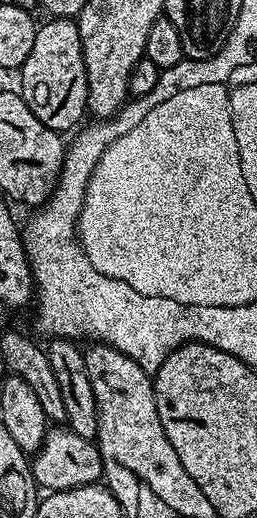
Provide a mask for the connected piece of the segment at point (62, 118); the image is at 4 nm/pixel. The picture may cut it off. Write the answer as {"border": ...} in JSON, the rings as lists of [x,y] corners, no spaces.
{"border":[[[49,18],[46,19],[46,21],[46,24],[42,23],[40,27],[38,27],[37,33],[35,34],[35,46],[31,46],[31,54],[27,54],[25,63],[22,64],[19,69],[19,75],[21,75],[21,88],[19,87],[19,95],[27,102],[27,106],[31,110],[31,114],[35,114],[35,118],[39,118],[39,122],[43,122],[43,126],[47,126],[51,130],[65,134],[68,133],[68,128],[74,127],[73,129],[76,129],[78,125],[82,123],[80,120],[83,118],[86,119],[87,116],[87,109],[85,106],[85,103],[87,102],[87,70],[85,69],[85,63],[83,62],[83,46],[81,45],[77,25],[72,19]]]}

